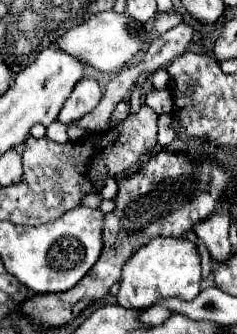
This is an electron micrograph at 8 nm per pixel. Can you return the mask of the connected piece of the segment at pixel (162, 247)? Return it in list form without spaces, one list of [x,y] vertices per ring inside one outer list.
[[[155,237],[147,245],[143,245],[139,249],[139,253],[135,253],[135,257],[129,257],[129,261],[123,265],[123,281],[121,281],[117,301],[119,301],[119,305],[123,305],[127,309],[147,309],[149,305],[153,305],[155,301],[165,299],[165,297],[179,297],[179,299],[191,301],[199,295],[199,291],[201,291],[201,257],[199,257],[195,243],[189,239]]]

